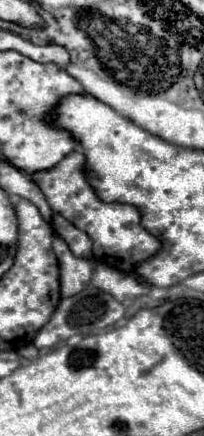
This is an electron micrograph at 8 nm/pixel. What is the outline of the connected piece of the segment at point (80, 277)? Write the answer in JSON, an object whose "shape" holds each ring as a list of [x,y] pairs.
{"shape":[[[55,232],[53,234],[53,252],[59,260],[59,274],[61,274],[61,296],[75,296],[79,294],[93,276],[95,260],[93,258],[77,258],[63,238]]]}

